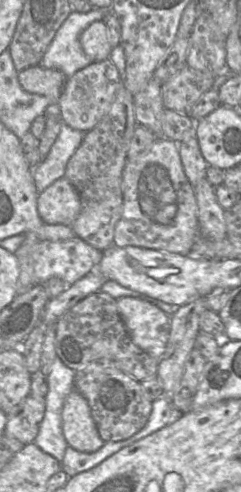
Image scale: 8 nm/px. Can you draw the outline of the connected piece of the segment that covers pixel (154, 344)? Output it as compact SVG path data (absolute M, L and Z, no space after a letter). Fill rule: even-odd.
M133 297L117 299L117 306L133 343L155 359L160 359L170 335L170 315Z

